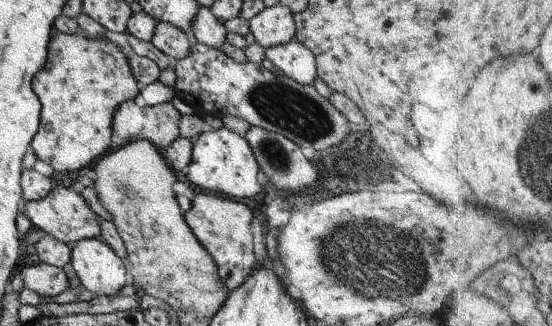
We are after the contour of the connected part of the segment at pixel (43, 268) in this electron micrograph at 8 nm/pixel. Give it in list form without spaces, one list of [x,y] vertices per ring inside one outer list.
[[[40,263],[28,268],[19,268],[24,288],[42,297],[52,298],[61,294],[69,286],[64,272],[60,268]]]

